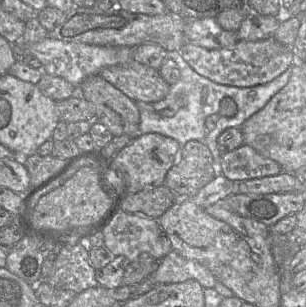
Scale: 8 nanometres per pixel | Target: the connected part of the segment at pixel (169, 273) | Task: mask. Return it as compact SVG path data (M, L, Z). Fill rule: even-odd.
M171 251L162 260L156 271L148 276L153 285L180 283L195 280L205 288L214 288L218 282L215 276L195 260L189 260Z

